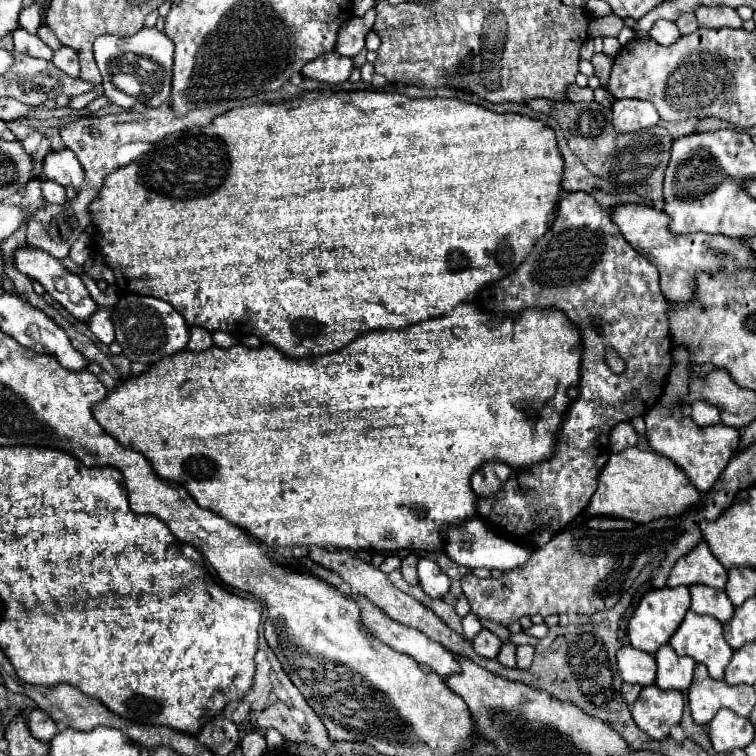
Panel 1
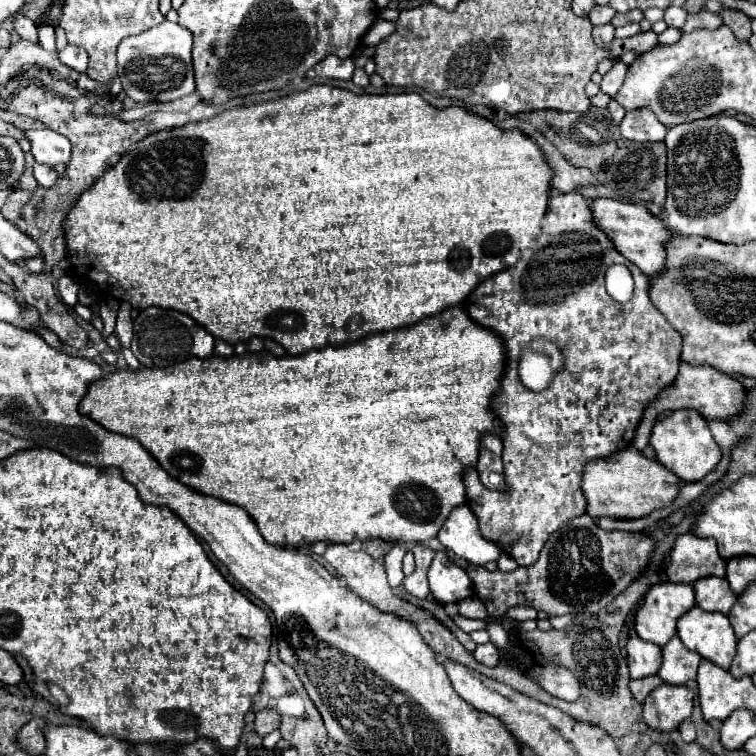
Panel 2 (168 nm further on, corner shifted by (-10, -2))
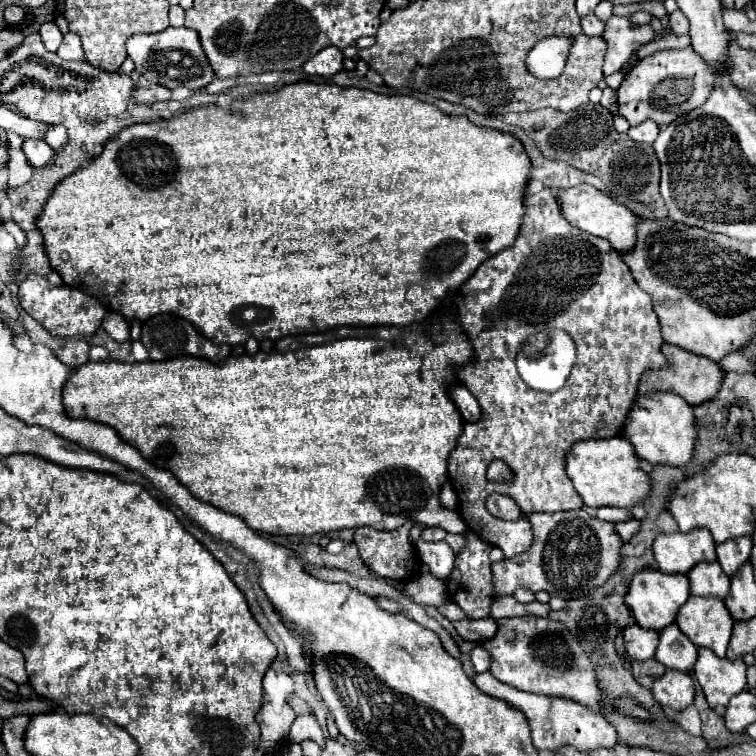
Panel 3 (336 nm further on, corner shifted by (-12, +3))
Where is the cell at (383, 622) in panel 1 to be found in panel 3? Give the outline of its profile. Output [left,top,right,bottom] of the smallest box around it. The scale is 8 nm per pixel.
[474,672,616,752]

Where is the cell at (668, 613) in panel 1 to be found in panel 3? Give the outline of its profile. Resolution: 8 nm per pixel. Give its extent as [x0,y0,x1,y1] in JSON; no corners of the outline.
[624,568,690,632]

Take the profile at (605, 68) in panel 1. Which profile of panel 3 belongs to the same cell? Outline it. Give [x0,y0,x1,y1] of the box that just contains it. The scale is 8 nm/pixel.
[582,14,604,36]

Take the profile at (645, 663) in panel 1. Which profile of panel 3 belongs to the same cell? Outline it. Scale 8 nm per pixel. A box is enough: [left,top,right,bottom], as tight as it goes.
[624,624,658,660]

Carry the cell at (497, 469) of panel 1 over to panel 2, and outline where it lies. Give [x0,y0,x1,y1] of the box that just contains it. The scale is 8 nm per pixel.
[476,435,504,489]

